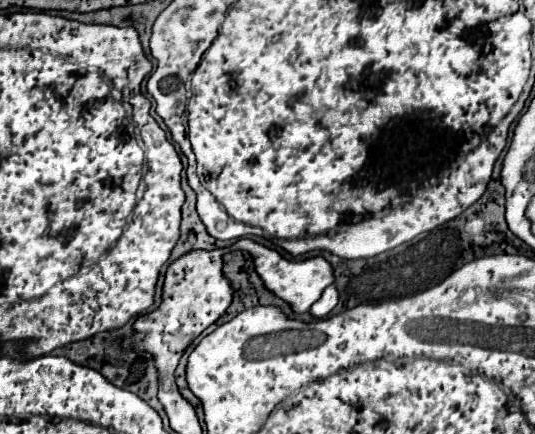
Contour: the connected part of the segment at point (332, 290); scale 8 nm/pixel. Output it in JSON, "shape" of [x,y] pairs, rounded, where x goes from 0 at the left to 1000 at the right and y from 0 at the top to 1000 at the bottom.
{"shape":[[[619,654],[619,659],[607,664],[600,691],[581,705],[581,724],[589,733],[607,733],[630,705],[630,696],[634,696],[634,668],[630,668],[626,654]]]}

